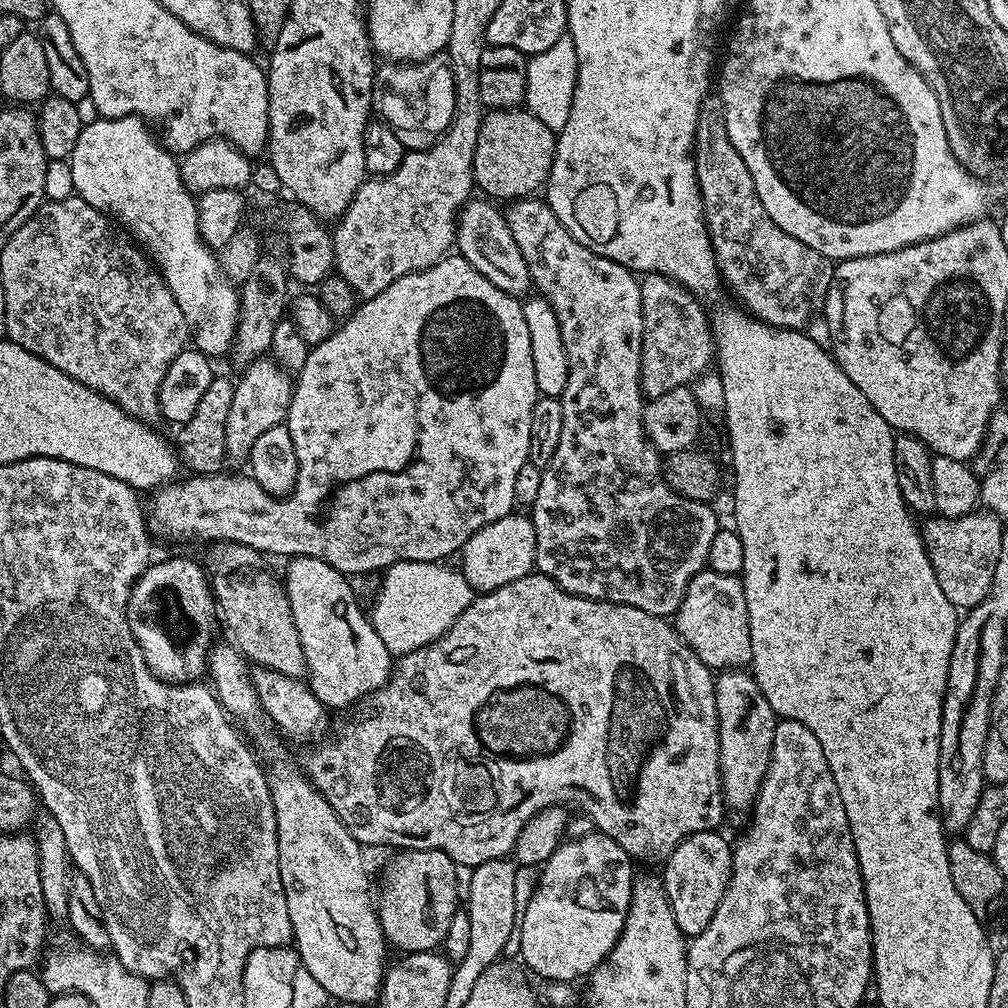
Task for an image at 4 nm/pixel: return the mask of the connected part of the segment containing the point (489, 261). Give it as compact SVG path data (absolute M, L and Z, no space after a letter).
M488 198L469 199L468 203L460 209L460 215L456 218L456 242L455 249L464 260L472 266L487 281L490 281L502 290L517 298L527 295L531 291L532 283L529 268L526 266L525 258L510 233L507 215L500 212L495 203Z

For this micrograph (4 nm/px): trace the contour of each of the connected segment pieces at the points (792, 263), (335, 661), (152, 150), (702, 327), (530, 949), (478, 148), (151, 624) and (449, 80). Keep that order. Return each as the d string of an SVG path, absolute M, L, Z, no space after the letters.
M709 94L698 110L694 155L704 221L723 283L732 287L733 294L737 296L735 299L757 320L775 328L803 329L823 309L824 300L834 283L833 265L818 254L818 250L810 250L806 242L790 238L790 234L786 234L770 214L766 214L766 206L762 206L762 198L758 198L758 190L754 190L754 178L750 178L750 170L746 170L742 154L734 150L734 142L730 142L730 134L726 134L726 114L718 94Z
M293 556L287 561L288 569L282 572L284 592L292 607L294 626L298 626L298 638L302 638L302 654L306 669L306 683L313 694L324 703L325 709L351 709L356 701L377 692L392 674L394 653L378 638L378 630L374 630L371 619L360 609L357 589L353 581L343 572L334 570L322 558L309 556Z
M123 116L109 120L97 118L84 125L78 134L78 142L70 157L72 164L72 184L75 195L82 197L90 206L108 214L111 219L147 255L163 276L178 310L186 318L186 326L191 343L199 352L205 352L209 358L217 358L229 351L236 338L236 323L240 317L240 294L220 270L217 253L204 243L198 230L198 200L193 193L186 190L180 173L180 160L167 148L160 145L153 129L138 116Z
M648 274L640 280L644 311L642 387L648 400L691 385L714 364L712 325L705 305L674 280Z
M591 830L577 840L565 839L554 854L542 865L539 880L529 904L518 916L518 940L520 938L520 956L528 963L532 972L545 976L548 982L573 982L587 978L592 971L610 954L614 942L624 929L626 914L632 897L634 879L634 861L631 856L614 842L614 838L605 836L599 830Z
M519 108L489 111L480 124L478 142L474 146L472 179L485 197L493 201L511 202L539 193L548 183L548 175L556 153L557 133L542 118Z
M184 556L159 560L148 565L130 590L126 618L130 622L130 634L134 634L134 642L138 642L148 669L168 684L190 684L199 681L208 671L208 650L214 643L212 635L218 632L218 609L209 577L201 565L199 568Z
M443 52L416 63L387 61L377 67L372 83L373 109L376 109L384 123L390 125L407 151L420 151L436 143L443 135L446 117L455 111L456 85L453 82L452 68L448 64L448 55Z

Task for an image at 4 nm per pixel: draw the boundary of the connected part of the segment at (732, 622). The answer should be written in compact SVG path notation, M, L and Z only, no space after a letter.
M702 571L694 574L674 617L676 633L694 654L713 670L744 668L752 663L750 618L746 610L744 581L740 576Z

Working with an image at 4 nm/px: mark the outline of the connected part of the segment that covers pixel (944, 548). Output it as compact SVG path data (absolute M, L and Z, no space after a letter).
M973 510L953 520L936 520L928 525L925 523L922 528L924 549L934 566L934 578L938 578L942 594L950 598L957 610L978 606L994 582L994 569L1002 550L1002 534L1006 531L1005 521L987 510Z

